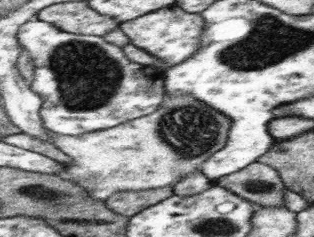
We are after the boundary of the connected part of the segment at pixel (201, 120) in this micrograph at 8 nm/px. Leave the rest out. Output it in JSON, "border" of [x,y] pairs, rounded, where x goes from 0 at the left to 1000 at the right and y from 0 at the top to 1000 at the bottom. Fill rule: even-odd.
{"border":[[[529,392],[522,443],[484,485],[446,494],[446,502],[411,511],[357,544],[274,570],[197,570],[197,561],[159,549],[159,574],[197,637],[236,671],[229,696],[217,696],[220,751],[268,781],[299,840],[341,852],[350,831],[369,814],[389,814],[389,806],[554,793],[592,747],[618,738],[624,722],[646,722],[650,688],[726,612],[732,544],[739,544],[739,502],[720,477],[707,477],[707,468],[669,451],[662,435],[650,435],[624,409],[605,409],[605,401],[554,409],[554,401]]]}

